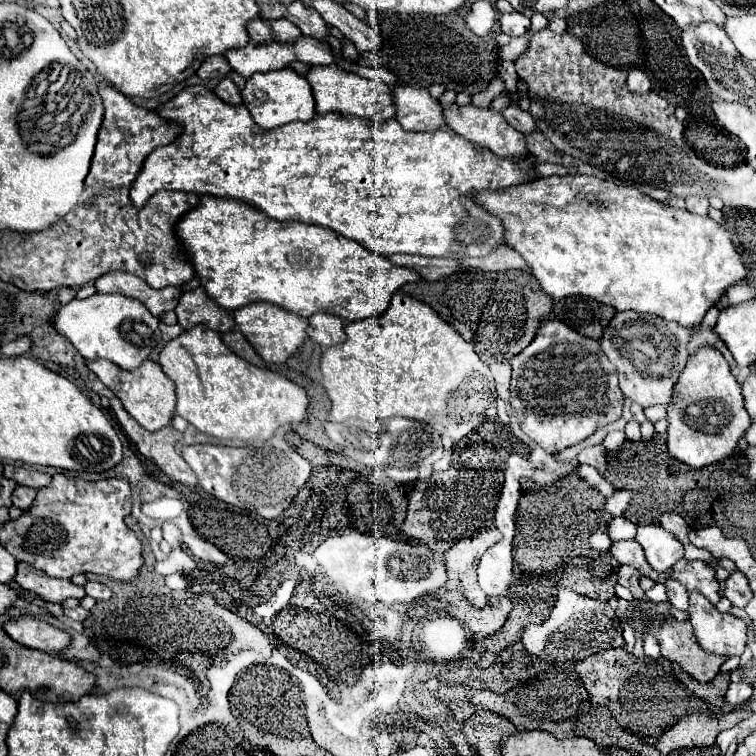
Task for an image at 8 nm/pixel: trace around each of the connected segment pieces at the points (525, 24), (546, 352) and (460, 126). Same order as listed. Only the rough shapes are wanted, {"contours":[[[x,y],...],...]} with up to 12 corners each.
{"contours":[[[517,11],[499,17],[505,35],[521,37],[531,21]],[[543,321],[511,361],[521,429],[559,453],[621,417],[597,341]],[[443,107],[447,127],[499,157],[527,153],[523,133],[491,107]]]}

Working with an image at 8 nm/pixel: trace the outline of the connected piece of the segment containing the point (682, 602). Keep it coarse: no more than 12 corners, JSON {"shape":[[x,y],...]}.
{"shape":[[667,581],[668,601],[687,611],[689,594],[676,581]]}

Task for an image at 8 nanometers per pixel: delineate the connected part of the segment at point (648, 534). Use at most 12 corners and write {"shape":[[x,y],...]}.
{"shape":[[637,525],[649,565],[669,571],[683,545],[661,525]]}

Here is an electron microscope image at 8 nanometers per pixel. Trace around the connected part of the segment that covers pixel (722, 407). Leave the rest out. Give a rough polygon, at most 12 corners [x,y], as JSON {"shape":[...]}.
{"shape":[[717,349],[689,357],[667,407],[669,455],[713,465],[751,425]]}

